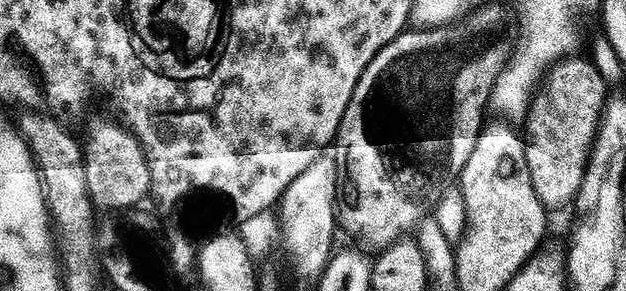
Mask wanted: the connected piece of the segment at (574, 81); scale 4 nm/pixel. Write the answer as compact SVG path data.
M564 59L546 74L545 84L547 83L547 86L544 87L543 93L534 94L525 118L525 124L527 124L525 144L529 175L541 203L551 211L570 206L581 191L582 181L586 177L587 162L591 158L603 109L606 107L609 96L609 86L601 77L601 72L597 67L587 59L585 61L575 60Z

